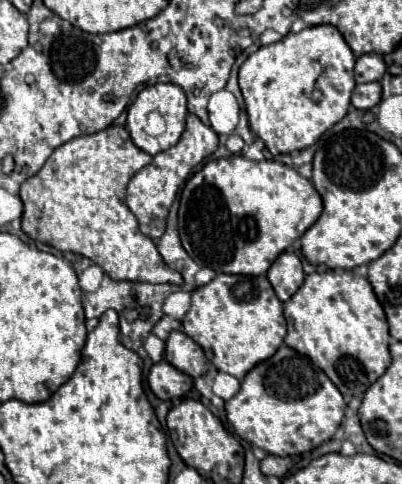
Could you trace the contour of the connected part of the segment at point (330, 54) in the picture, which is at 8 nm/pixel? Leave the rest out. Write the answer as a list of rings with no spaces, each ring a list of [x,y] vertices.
[[[310,26],[298,34],[286,34],[280,42],[262,46],[254,54],[246,58],[240,66],[240,90],[244,94],[246,112],[250,120],[252,132],[266,144],[266,148],[274,154],[290,154],[294,150],[304,150],[318,142],[318,138],[330,130],[336,122],[340,122],[350,106],[350,94],[356,86],[354,82],[354,62],[350,46],[344,42],[342,34],[336,26]]]

